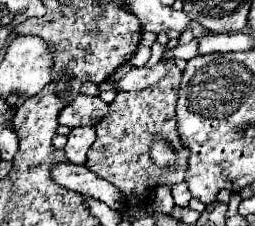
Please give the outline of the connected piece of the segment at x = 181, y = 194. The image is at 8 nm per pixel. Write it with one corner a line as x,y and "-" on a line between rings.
179,183
179,185
173,185
173,197
175,197
177,205
187,207
187,203
191,199
191,193
189,193
189,189
187,189
185,183

